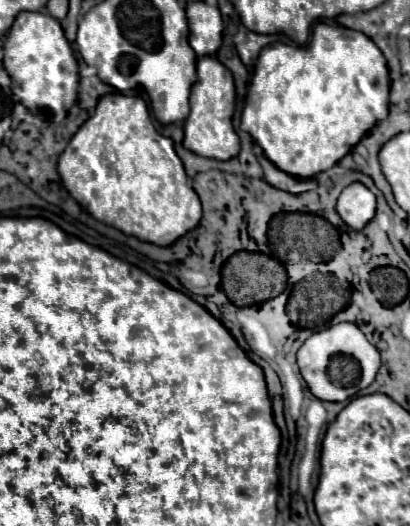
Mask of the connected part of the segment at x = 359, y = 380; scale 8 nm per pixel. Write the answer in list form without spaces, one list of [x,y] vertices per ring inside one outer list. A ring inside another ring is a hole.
[[[340,322],[314,332],[298,350],[298,366],[310,392],[320,400],[342,402],[372,384],[380,368],[380,352],[352,322]]]

